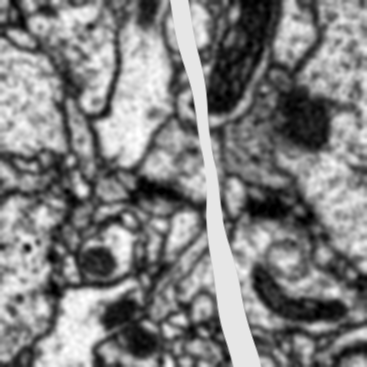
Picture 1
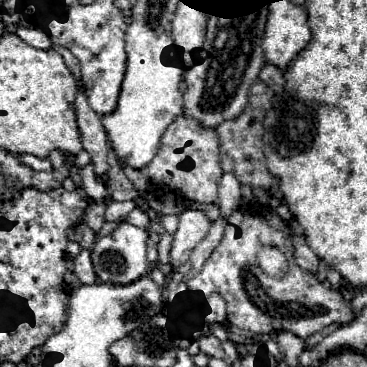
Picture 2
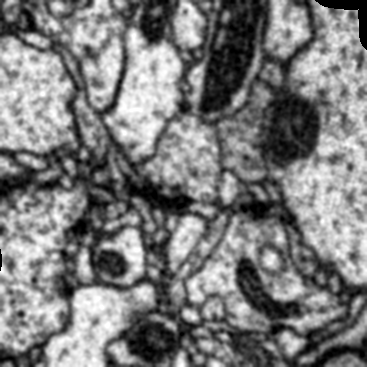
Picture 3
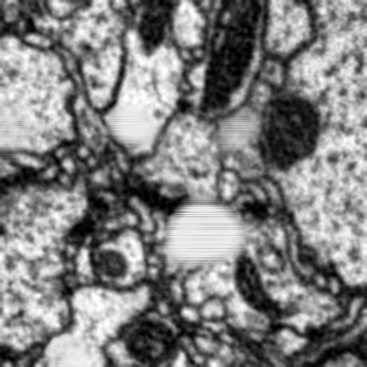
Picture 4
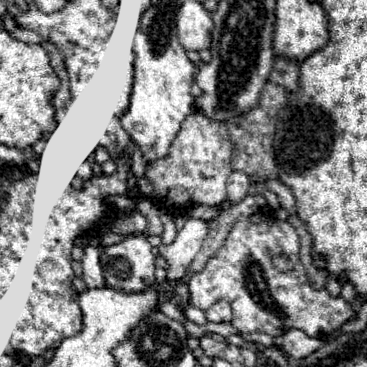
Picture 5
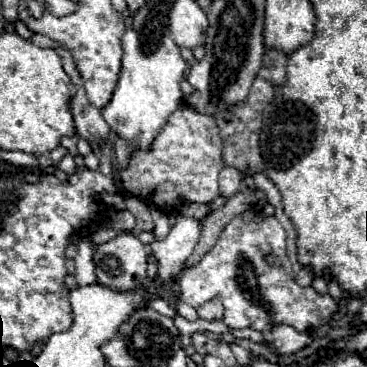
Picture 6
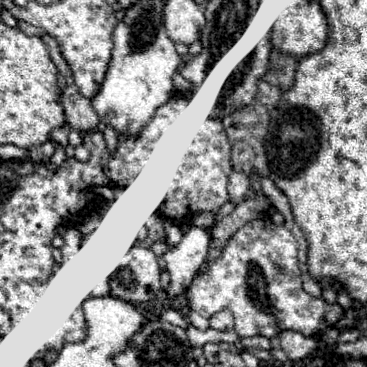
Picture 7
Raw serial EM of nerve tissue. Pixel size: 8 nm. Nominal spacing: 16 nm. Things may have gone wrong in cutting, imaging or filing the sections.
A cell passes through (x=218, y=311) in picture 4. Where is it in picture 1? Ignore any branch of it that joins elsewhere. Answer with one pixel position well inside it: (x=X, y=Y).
(x=201, y=312)

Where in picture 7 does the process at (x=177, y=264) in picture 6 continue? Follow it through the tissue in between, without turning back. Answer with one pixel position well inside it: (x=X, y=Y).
(x=183, y=263)

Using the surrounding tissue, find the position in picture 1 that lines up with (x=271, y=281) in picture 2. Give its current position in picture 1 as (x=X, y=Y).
(x=285, y=280)

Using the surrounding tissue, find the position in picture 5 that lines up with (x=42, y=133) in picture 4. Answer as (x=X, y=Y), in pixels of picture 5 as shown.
(x=22, y=126)

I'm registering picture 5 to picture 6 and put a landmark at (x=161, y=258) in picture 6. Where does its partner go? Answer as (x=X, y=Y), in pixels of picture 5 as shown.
(x=168, y=260)

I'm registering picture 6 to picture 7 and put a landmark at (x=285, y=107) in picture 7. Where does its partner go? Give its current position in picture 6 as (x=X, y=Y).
(x=279, y=102)

